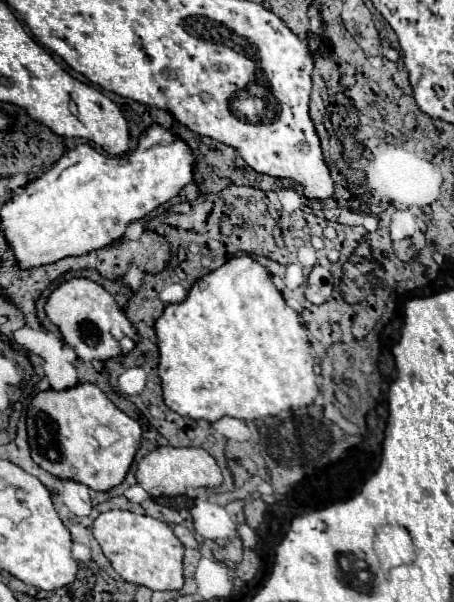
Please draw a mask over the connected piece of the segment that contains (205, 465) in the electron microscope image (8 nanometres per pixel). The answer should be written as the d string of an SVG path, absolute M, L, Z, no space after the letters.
M162 446L138 462L136 480L150 496L164 496L164 494L178 496L184 494L188 488L196 488L196 486L220 486L222 472L216 460L202 448Z

